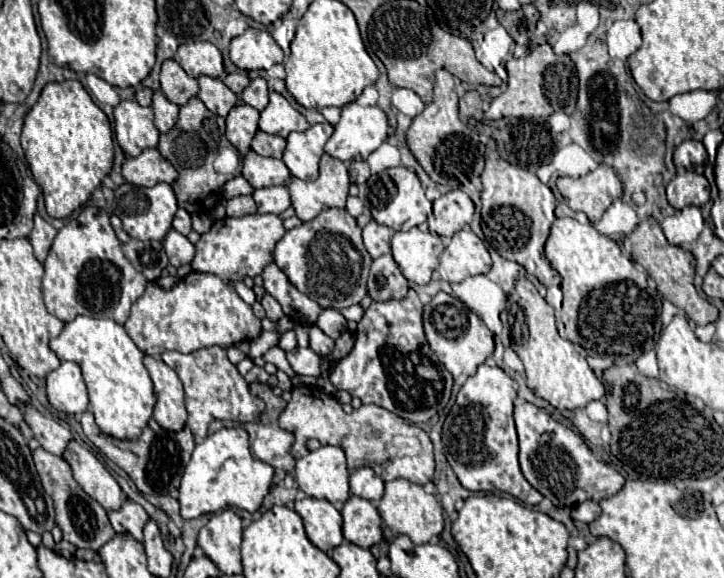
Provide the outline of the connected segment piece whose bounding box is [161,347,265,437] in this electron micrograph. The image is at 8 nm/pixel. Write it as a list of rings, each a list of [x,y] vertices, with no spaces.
[[[207,347],[199,349],[195,353],[179,353],[179,351],[165,351],[161,359],[177,371],[179,379],[185,387],[185,407],[187,407],[187,425],[191,427],[193,435],[205,437],[207,427],[213,419],[229,419],[229,421],[255,421],[263,409],[265,403],[259,397],[253,397],[249,393],[247,381],[239,375],[237,367],[227,359],[225,349],[221,347]]]

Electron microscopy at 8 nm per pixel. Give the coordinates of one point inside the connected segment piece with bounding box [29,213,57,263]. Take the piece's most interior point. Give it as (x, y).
(42, 236)

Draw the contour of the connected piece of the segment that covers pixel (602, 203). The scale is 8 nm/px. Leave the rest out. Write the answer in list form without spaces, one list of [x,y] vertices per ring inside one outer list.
[[[599,165],[595,171],[573,179],[559,177],[557,189],[573,211],[583,211],[591,223],[597,223],[607,207],[623,195],[623,185],[609,165]]]

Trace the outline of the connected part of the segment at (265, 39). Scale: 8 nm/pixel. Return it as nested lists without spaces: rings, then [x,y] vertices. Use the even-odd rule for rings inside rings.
[[[247,29],[243,35],[235,37],[229,51],[231,61],[241,71],[271,69],[275,63],[283,63],[283,49],[267,31],[261,29]]]

